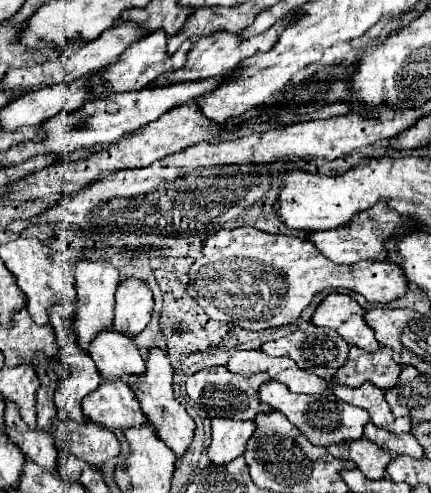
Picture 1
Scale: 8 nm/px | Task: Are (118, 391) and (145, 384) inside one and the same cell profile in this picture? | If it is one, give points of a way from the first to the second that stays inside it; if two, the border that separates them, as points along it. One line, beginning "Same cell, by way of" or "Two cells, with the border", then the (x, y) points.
Two cells, with the border (125, 379), (128, 387), (130, 387), (136, 399), (140, 402), (143, 414), (147, 417), (147, 422)

